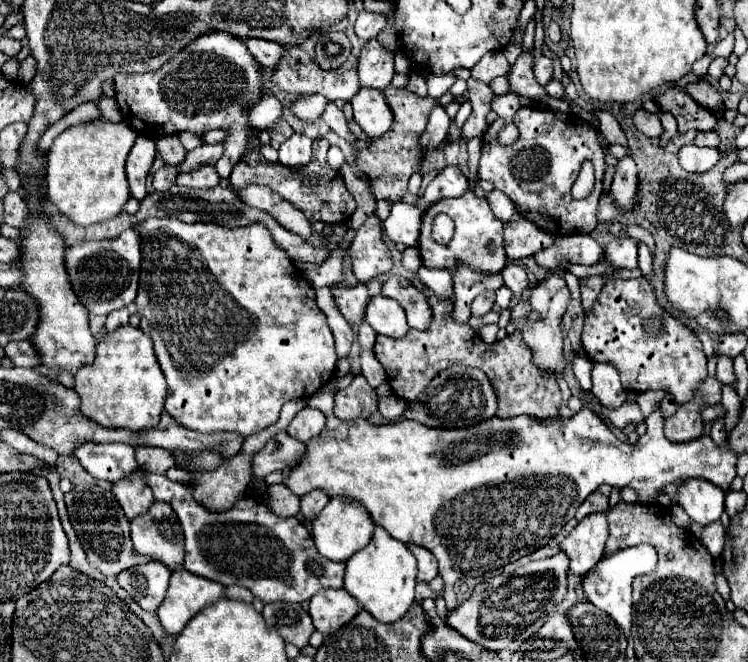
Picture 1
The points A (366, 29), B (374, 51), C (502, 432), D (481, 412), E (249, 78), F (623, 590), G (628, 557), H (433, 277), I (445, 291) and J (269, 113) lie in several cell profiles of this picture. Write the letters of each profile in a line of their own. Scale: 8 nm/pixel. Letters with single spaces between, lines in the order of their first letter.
A
B
C
D
E
F G
H I
J

